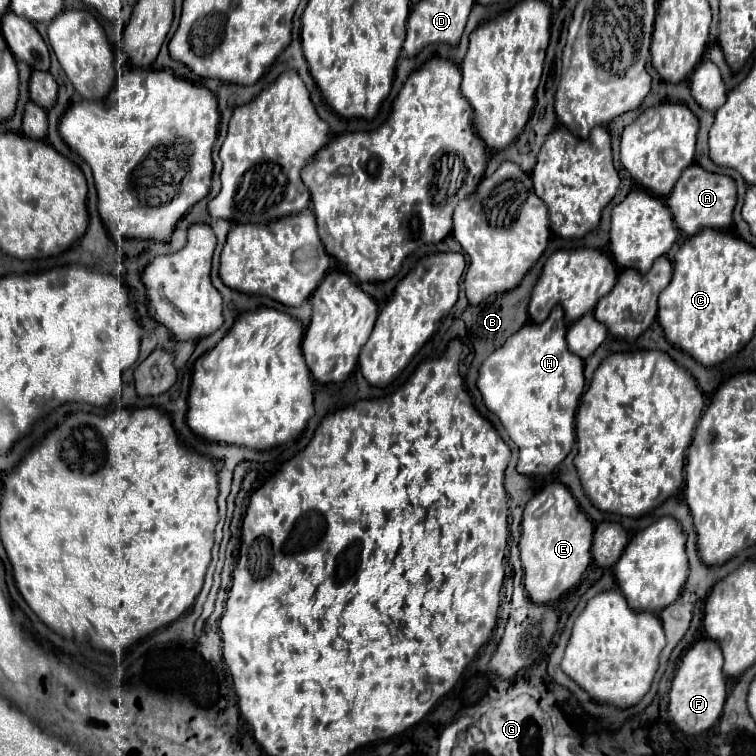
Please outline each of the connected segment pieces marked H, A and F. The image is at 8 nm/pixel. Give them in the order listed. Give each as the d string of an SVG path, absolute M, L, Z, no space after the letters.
M555 306L555 310L551 310L545 322L541 324L527 322L523 330L511 334L511 338L507 338L507 342L501 348L497 348L483 362L479 370L477 388L483 396L483 402L501 420L511 440L517 444L519 448L517 472L525 476L553 472L555 466L569 454L575 440L575 414L581 394L585 390L585 378L583 378L583 360L575 358L575 354L567 350L565 334L567 334L567 322L563 318L563 308Z
M699 164L687 166L679 182L675 184L675 190L671 190L671 194L667 196L667 206L673 214L673 220L685 236L693 236L701 228L717 228L717 230L729 228L735 202L737 202L735 180L725 174L709 172Z
M701 638L681 658L675 678L671 682L671 692L669 692L671 718L685 734L699 734L703 730L709 730L723 712L725 696L727 696L727 686L723 674L721 648L717 646L715 640Z

